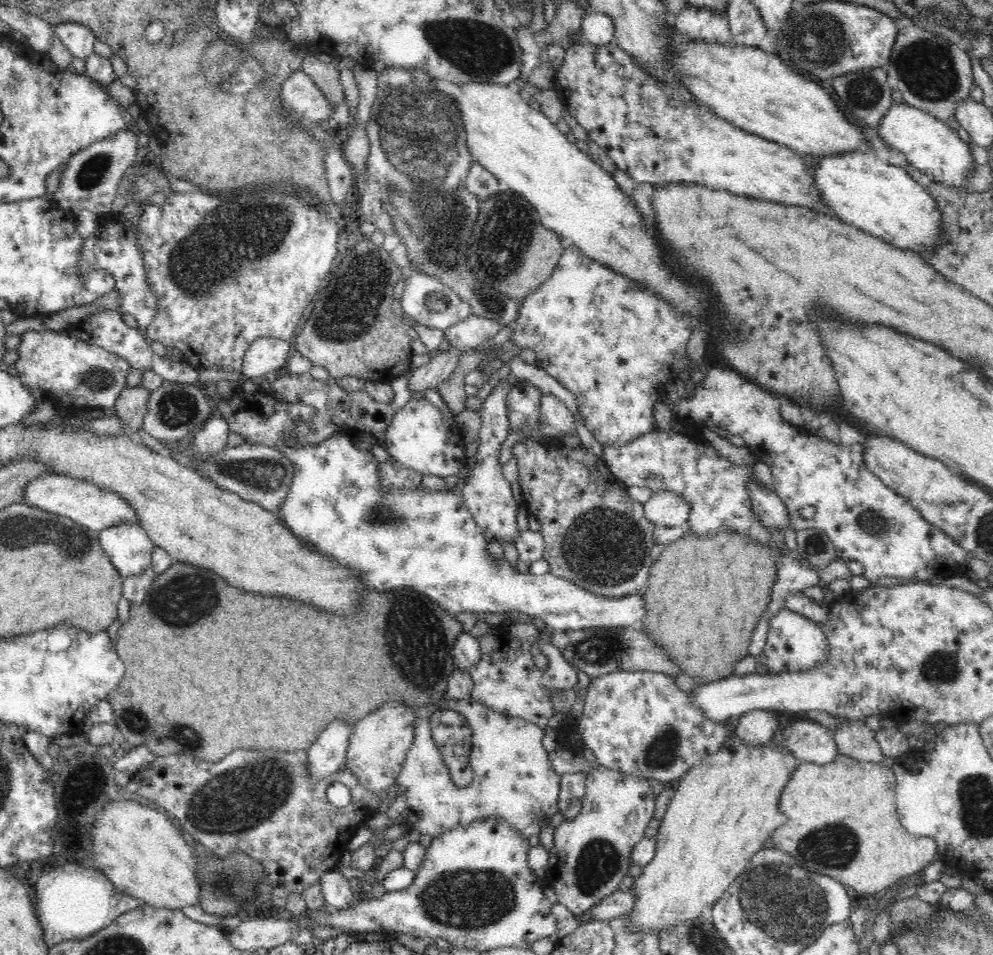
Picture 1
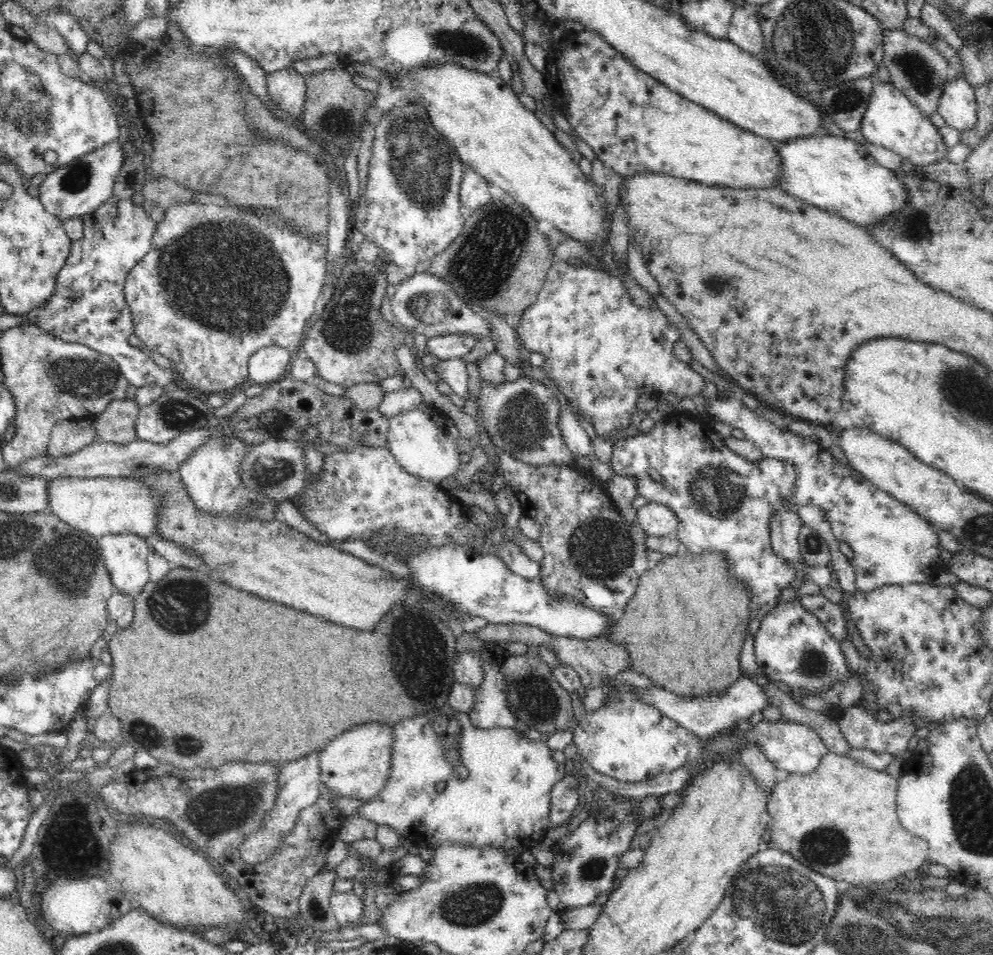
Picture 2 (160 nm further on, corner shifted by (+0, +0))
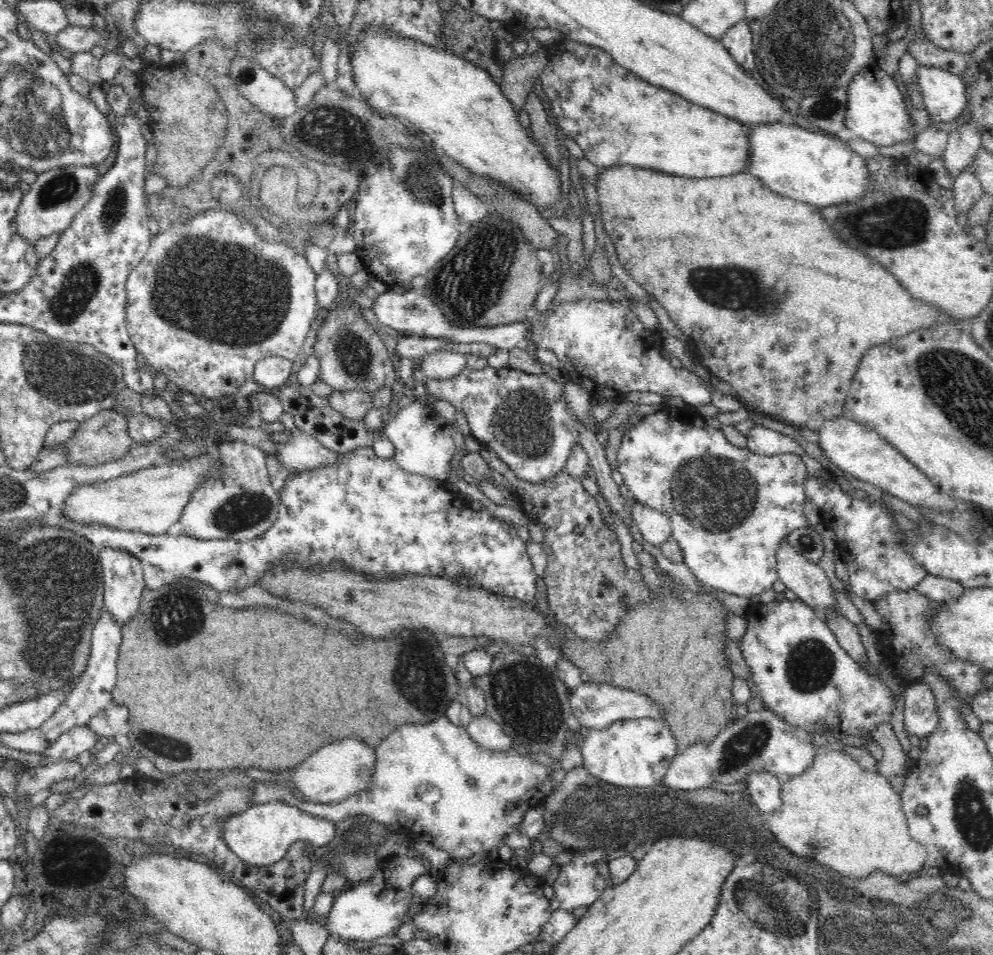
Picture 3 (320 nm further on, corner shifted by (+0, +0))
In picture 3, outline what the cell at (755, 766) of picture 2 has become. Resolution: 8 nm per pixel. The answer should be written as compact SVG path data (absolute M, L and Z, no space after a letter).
M762 770L762 772L750 772L745 780L747 797L762 816L766 817L781 810L783 804L781 798L783 778L781 776Z

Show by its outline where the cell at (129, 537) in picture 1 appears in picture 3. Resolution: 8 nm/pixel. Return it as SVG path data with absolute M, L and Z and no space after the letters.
M100 548L101 577L103 578L103 610L107 610L118 624L132 620L138 610L139 602L146 584L144 583L144 564L135 556L119 548Z

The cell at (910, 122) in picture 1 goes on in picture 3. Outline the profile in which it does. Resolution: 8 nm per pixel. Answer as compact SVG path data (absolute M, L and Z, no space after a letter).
M873 60L862 67L847 86L847 106L844 124L856 137L878 146L892 146L897 142L915 143L919 130L911 127L906 110L906 94L900 92L892 76Z

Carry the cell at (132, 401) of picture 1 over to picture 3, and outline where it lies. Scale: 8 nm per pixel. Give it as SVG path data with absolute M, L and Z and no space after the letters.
M114 408L98 412L91 419L79 422L77 431L63 444L68 451L67 464L91 467L120 459L133 444L128 432L128 420Z

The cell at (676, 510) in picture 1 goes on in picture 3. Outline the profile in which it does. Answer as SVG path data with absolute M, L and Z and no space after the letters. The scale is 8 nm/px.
M635 501L630 511L641 537L648 544L660 546L660 544L664 544L664 541L671 538L673 533L671 518L663 512L644 506L638 501Z

